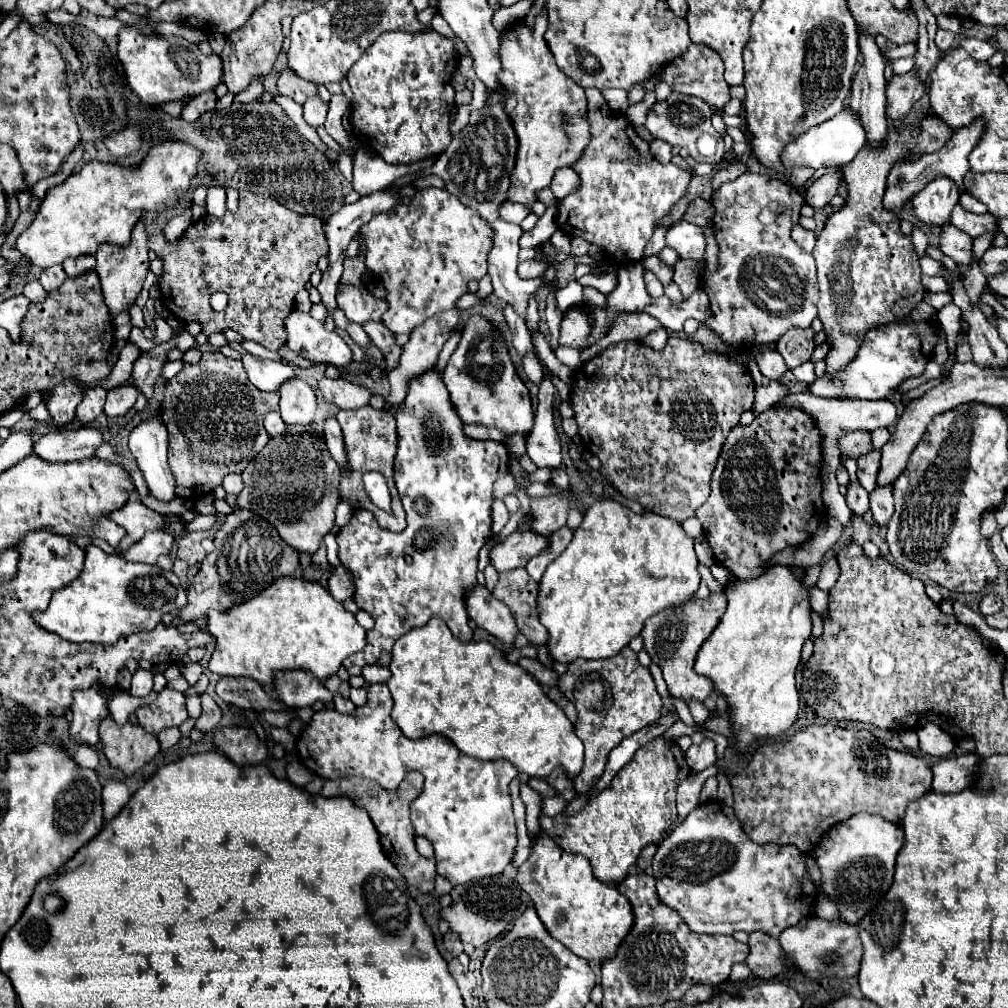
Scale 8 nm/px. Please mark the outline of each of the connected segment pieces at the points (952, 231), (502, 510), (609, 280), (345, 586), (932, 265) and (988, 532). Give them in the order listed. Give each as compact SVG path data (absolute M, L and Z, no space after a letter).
M945 223L941 227L939 249L943 251L943 255L951 257L955 263L959 263L959 265L969 265L971 263L971 259L973 259L971 245L973 245L973 239L967 233L953 227L951 223Z
M495 499L491 505L491 531L499 533L509 521L509 511L501 499Z
M614 273L603 274L595 276L587 274L579 279L576 279L583 287L591 286L602 292L604 295L609 294L615 287L617 287L618 279Z
M335 567L331 579L329 579L329 591L337 601L345 601L355 595L355 583L353 575L345 567Z
M931 258L929 261L919 262L921 273L925 275L939 275L939 271L943 271L943 263Z
M987 513L983 515L983 523L981 523L981 531L983 531L983 537L991 537L995 531L997 531L997 521L995 521L995 515L993 513Z

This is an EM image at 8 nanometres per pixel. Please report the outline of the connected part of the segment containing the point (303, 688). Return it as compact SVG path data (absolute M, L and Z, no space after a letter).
M305 669L275 671L273 687L287 707L309 707L315 701L327 705L333 701L333 693Z

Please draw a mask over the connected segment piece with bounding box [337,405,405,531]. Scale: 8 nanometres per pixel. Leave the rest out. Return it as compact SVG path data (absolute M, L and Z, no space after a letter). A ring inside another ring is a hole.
M369 405L361 407L361 409L349 409L349 411L339 411L337 413L337 421L343 429L343 437L345 437L345 451L347 451L347 459L351 465L351 473L343 473L341 475L341 495L349 495L349 503L355 505L359 503L361 507L369 509L375 513L377 521L381 527L387 527L389 531L403 531L405 527L405 511L401 507L401 499L397 495L397 487L393 481L393 459L397 453L397 425L395 425L395 415L383 409L373 409ZM367 471L379 471L385 475L389 489L391 489L391 511L383 511L377 505L373 505L373 501L369 499L369 495L365 493L363 487L363 473Z

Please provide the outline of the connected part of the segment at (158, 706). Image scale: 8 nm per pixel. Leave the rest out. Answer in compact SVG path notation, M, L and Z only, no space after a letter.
M169 687L157 695L155 703L139 707L135 715L139 719L139 725L153 735L161 733L167 727L179 727L189 717L185 709L185 695Z

